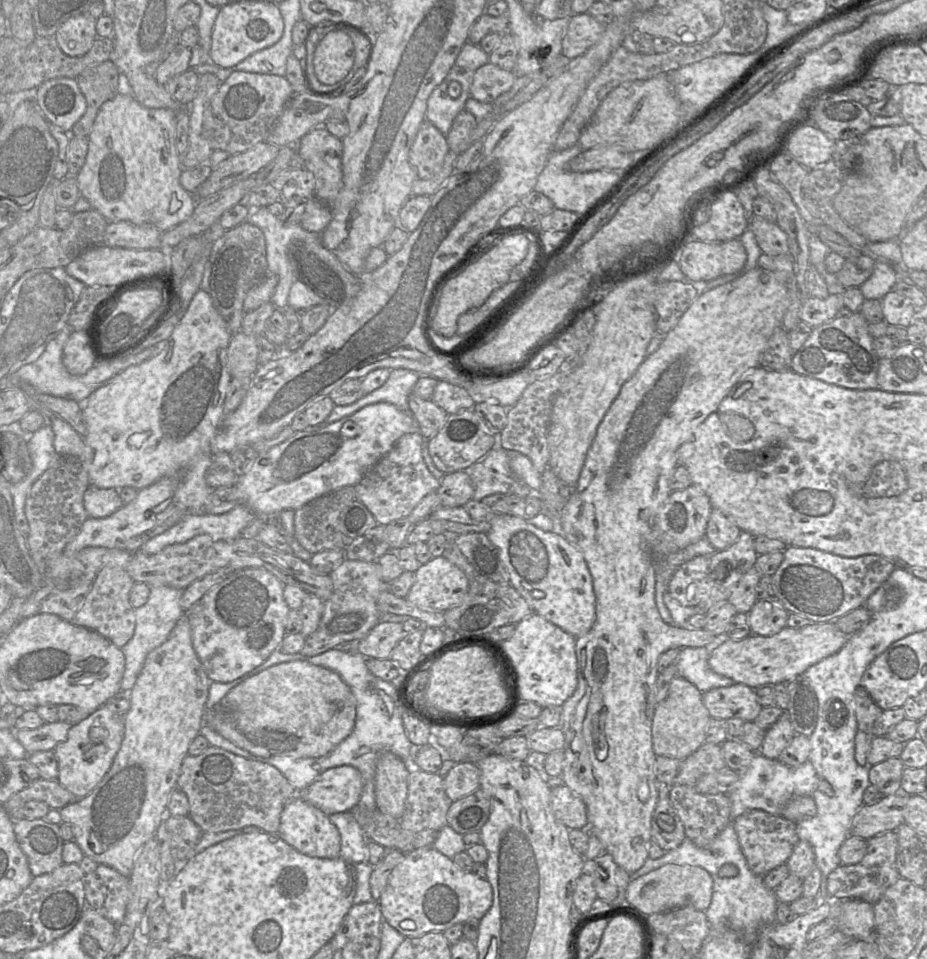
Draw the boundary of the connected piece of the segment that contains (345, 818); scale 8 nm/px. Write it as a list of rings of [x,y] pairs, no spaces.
[[[348,811],[328,816],[341,836],[340,857],[352,864],[368,862],[367,837],[354,815]]]

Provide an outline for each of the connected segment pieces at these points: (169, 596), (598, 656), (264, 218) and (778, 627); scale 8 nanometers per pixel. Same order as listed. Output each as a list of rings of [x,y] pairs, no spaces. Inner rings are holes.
[[[168,586],[150,587],[148,601],[141,607],[135,609],[136,626],[132,639],[124,645],[121,650],[125,656],[125,671],[121,681],[120,697],[129,698],[129,692],[135,685],[147,655],[163,644],[174,629],[178,620],[185,613],[180,605],[183,590]]]
[[[755,267],[742,276],[717,286],[700,294],[681,316],[677,324],[664,336],[659,348],[645,357],[635,373],[622,385],[616,399],[612,402],[604,418],[600,422],[596,435],[588,449],[576,486],[566,505],[556,519],[556,530],[579,550],[582,551],[588,569],[592,576],[596,596],[596,620],[593,627],[584,635],[576,637],[577,677],[578,685],[571,697],[562,705],[561,722],[558,727],[565,735],[564,769],[562,779],[566,786],[575,792],[585,803],[589,825],[594,834],[602,842],[615,863],[629,874],[639,870],[649,858],[648,849],[651,840],[651,818],[658,799],[656,786],[655,760],[656,755],[652,745],[652,721],[656,708],[656,680],[658,676],[657,661],[667,649],[684,647],[716,648],[723,636],[715,636],[704,629],[678,627],[666,624],[657,609],[655,602],[656,562],[651,557],[651,532],[659,509],[671,493],[670,481],[675,468],[679,464],[677,450],[685,443],[695,429],[713,412],[729,393],[732,387],[749,371],[760,367],[759,359],[762,351],[776,327],[782,325],[782,319],[789,306],[787,287],[779,282],[775,275],[766,269]]]
[[[267,207],[252,209],[246,222],[260,228],[265,236],[269,273],[278,278],[270,302],[276,309],[285,309],[290,288],[297,281],[287,256],[287,248],[292,241],[321,242],[321,234],[308,232],[301,224],[285,226]]]
[[[776,598],[757,600],[747,613],[751,633],[773,636],[787,627],[789,614]]]

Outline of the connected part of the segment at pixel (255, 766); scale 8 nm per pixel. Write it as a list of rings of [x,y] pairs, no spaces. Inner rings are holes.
[[[211,745],[197,756],[187,755],[184,758],[177,787],[187,795],[189,817],[203,832],[225,832],[256,826],[268,833],[278,833],[281,813],[297,795],[274,766]]]

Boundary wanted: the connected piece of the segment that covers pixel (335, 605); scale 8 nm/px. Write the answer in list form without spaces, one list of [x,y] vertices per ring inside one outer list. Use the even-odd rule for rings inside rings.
[[[344,559],[330,574],[334,590],[325,601],[325,608],[317,629],[306,637],[300,654],[313,657],[342,644],[363,639],[381,621],[377,606],[379,594],[388,590],[388,584],[377,574],[374,562]]]

